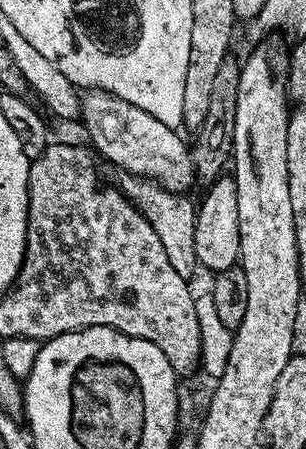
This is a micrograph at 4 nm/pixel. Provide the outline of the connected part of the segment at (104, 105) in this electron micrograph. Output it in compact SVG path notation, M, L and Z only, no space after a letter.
M103 88L83 91L80 99L82 102L80 124L86 127L86 132L90 135L91 142L94 143L93 151L99 157L102 155L108 163L115 164L115 169L130 172L134 176L143 176L145 180L154 180L162 188L167 188L169 192L186 194L191 191L190 187L195 187L196 177L193 158L190 157L191 149L187 142L185 144L178 137L179 133L175 129L164 126L164 122L160 122L157 118L152 118L148 110L140 110L140 106L132 106L132 102L124 102L122 98L116 98L110 92L105 92Z

